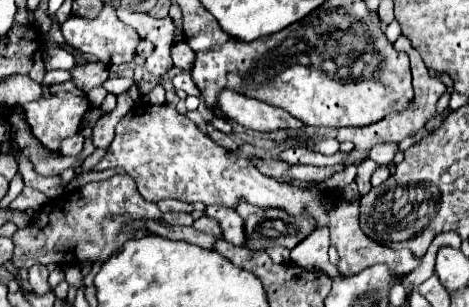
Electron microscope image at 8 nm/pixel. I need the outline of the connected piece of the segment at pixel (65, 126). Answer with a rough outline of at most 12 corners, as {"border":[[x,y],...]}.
{"border":[[72,82],[24,104],[32,134],[58,150],[90,102]]}

